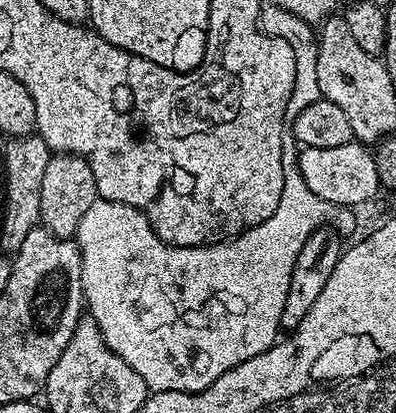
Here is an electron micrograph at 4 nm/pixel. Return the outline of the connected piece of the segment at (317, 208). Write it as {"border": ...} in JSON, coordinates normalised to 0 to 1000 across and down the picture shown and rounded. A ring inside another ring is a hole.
{"border":[[[722,339],[715,349],[710,385],[715,387],[715,475],[705,475],[705,504],[694,504],[672,538],[652,547],[636,547],[616,567],[586,579],[558,581],[545,591],[525,596],[424,596],[381,552],[366,518],[341,504],[331,504],[308,489],[283,489],[268,479],[247,475],[230,504],[210,521],[210,533],[199,538],[189,569],[194,598],[205,605],[205,709],[212,738],[220,743],[222,768],[242,775],[245,789],[255,797],[260,823],[285,850],[308,867],[361,920],[376,932],[386,949],[472,949],[497,954],[508,944],[520,944],[563,901],[614,881],[614,872],[634,872],[634,862],[654,862],[674,852],[689,831],[702,826],[705,806],[712,797],[710,768],[715,765],[715,736],[725,726],[725,697],[735,697],[735,659],[745,649],[745,630],[755,610],[765,610],[765,591],[798,569],[811,554],[808,547],[846,513],[846,499],[826,484],[808,482],[806,475],[785,465],[775,443],[758,421],[758,397],[753,392],[755,354],[747,341]]]}

